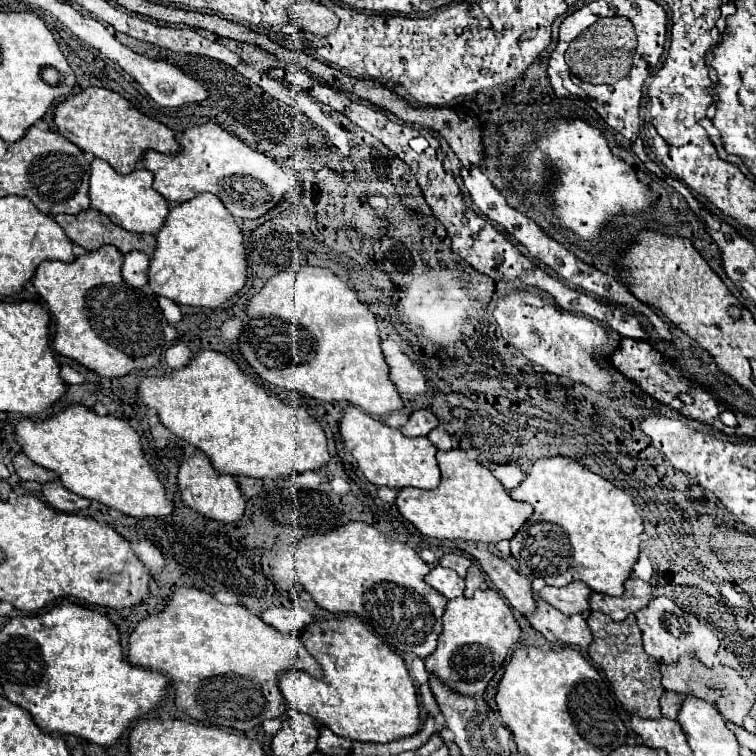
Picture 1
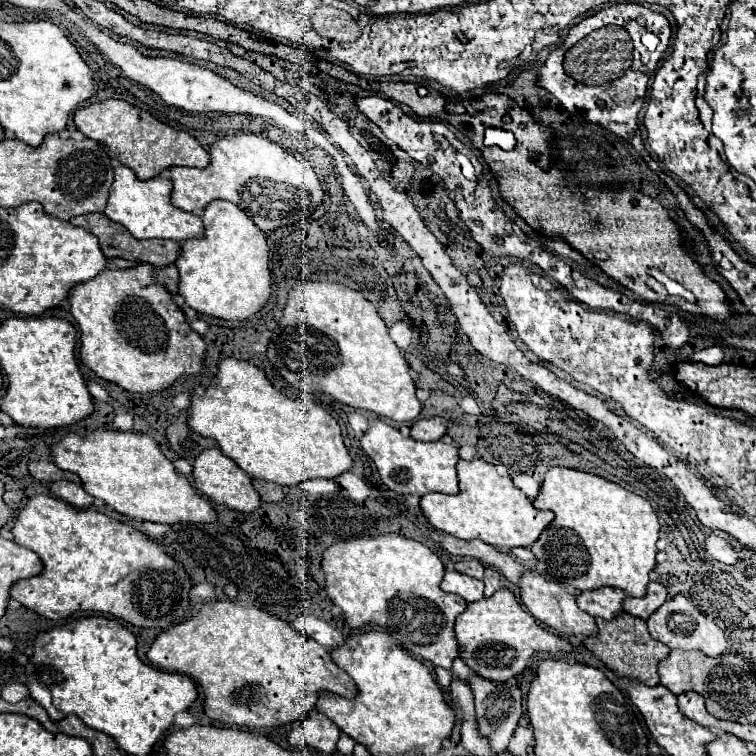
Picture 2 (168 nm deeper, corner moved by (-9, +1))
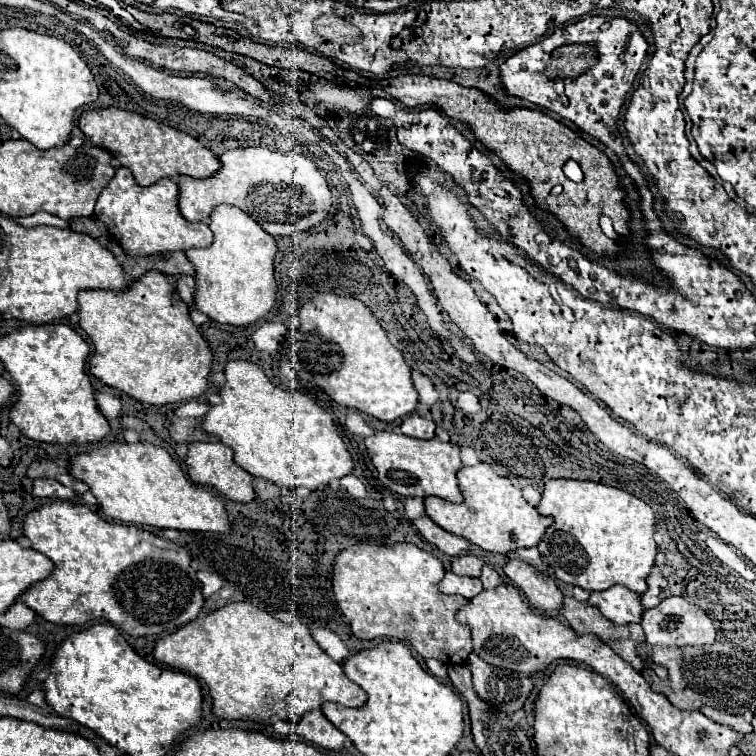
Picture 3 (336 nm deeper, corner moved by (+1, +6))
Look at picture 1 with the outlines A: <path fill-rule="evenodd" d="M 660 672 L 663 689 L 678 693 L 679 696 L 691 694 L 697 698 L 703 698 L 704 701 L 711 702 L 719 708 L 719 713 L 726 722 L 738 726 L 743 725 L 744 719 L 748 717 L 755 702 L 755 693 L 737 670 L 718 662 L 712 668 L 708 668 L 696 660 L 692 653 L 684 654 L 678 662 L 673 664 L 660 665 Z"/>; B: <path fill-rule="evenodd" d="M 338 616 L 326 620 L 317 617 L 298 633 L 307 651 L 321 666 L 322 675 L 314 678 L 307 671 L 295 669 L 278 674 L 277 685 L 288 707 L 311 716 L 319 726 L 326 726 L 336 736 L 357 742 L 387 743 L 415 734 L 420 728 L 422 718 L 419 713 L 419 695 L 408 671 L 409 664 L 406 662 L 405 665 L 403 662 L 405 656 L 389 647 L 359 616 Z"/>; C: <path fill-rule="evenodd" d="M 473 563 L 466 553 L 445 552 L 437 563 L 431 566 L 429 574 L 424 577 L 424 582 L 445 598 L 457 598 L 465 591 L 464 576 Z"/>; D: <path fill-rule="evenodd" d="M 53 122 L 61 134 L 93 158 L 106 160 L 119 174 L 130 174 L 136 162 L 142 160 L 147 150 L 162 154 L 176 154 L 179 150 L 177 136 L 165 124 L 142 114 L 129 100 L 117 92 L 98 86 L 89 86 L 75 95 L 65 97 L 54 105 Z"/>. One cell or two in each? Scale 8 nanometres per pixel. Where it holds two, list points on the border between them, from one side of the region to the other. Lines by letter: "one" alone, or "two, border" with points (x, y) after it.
A: one
B: one
C: two, border (437, 563), (452, 569), (463, 578)
D: one

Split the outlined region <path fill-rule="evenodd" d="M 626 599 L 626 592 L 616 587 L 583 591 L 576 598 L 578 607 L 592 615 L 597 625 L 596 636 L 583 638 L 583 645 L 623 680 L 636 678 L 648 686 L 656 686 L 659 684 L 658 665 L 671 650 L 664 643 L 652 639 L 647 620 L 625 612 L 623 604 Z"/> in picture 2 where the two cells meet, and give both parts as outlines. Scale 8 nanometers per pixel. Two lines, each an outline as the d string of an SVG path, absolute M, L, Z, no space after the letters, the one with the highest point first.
M602 587L590 591L583 591L577 598L577 604L582 611L594 618L614 619L625 613L624 601L626 592L616 587Z
M628 612L622 613L614 619L595 618L597 625L596 636L582 639L583 645L592 655L602 661L608 669L623 680L636 678L648 686L659 684L658 665L668 657L670 649L652 639L647 628L647 620L633 617Z

